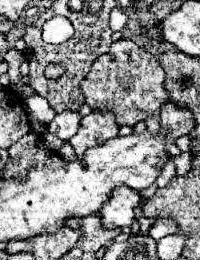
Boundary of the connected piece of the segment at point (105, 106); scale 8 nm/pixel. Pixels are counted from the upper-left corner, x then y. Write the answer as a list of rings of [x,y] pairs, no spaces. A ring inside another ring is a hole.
[[[118,40],[110,46],[110,50],[96,58],[88,76],[80,84],[86,104],[92,110],[110,110],[116,116],[120,126],[134,126],[136,122],[146,120],[152,114],[160,112],[160,106],[168,100],[168,92],[164,88],[164,70],[158,60],[140,48],[132,40]]]

